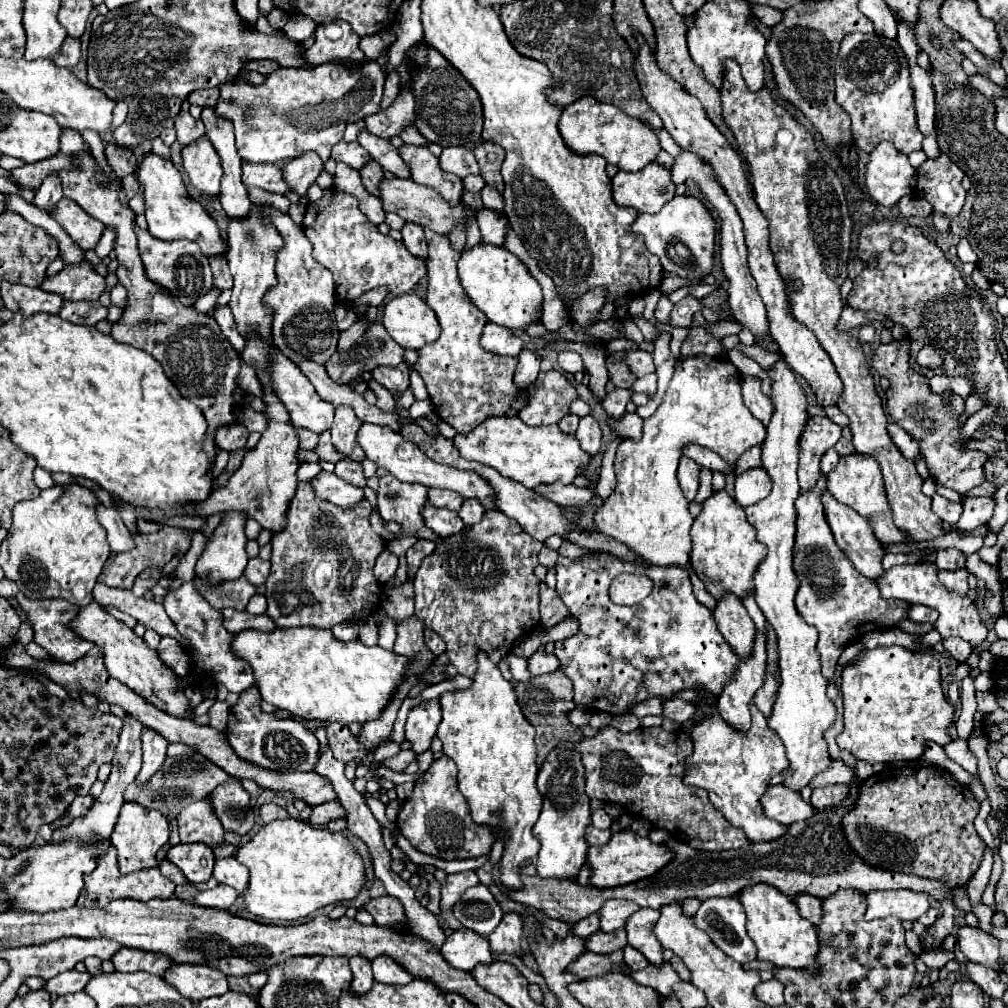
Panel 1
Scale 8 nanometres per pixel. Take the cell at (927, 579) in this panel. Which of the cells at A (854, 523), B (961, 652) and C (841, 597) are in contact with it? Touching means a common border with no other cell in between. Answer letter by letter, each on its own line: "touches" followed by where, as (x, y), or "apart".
A: touches (880, 575)
B: touches (960, 638)
C: touches (887, 598)

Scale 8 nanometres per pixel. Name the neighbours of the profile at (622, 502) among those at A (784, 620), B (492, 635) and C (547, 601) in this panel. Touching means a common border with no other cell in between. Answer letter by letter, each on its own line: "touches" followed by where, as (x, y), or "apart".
A: touches (765, 435)
B: apart
C: apart

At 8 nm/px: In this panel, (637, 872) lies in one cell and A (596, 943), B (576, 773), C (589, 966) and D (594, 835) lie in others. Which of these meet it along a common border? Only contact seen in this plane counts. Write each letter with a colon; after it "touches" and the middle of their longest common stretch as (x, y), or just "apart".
A: apart
B: touches (585, 854)
C: apart
D: touches (603, 844)

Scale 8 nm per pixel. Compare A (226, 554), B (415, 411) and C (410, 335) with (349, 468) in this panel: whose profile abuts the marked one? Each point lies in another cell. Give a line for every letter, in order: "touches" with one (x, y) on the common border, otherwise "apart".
A: apart
B: apart
C: apart

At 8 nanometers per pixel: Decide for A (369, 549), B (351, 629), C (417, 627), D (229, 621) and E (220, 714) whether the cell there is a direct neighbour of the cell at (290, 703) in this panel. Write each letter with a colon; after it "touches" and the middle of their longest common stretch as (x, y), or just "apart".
A: touches (304, 625)
B: touches (340, 639)
C: touches (403, 655)
D: touches (255, 629)
E: apart

